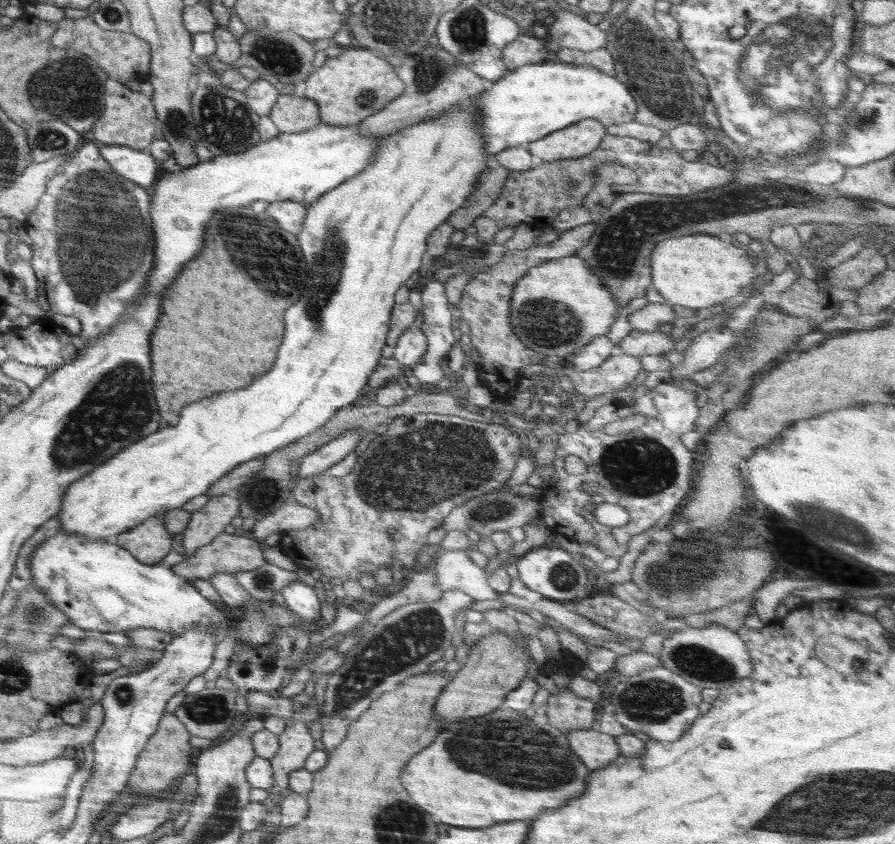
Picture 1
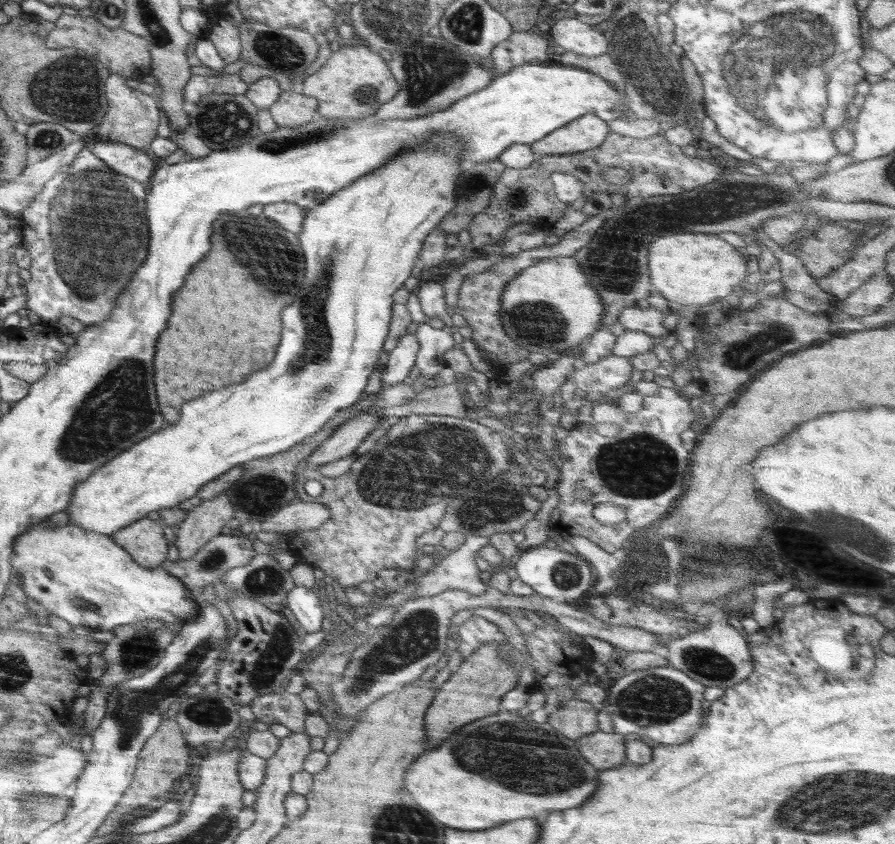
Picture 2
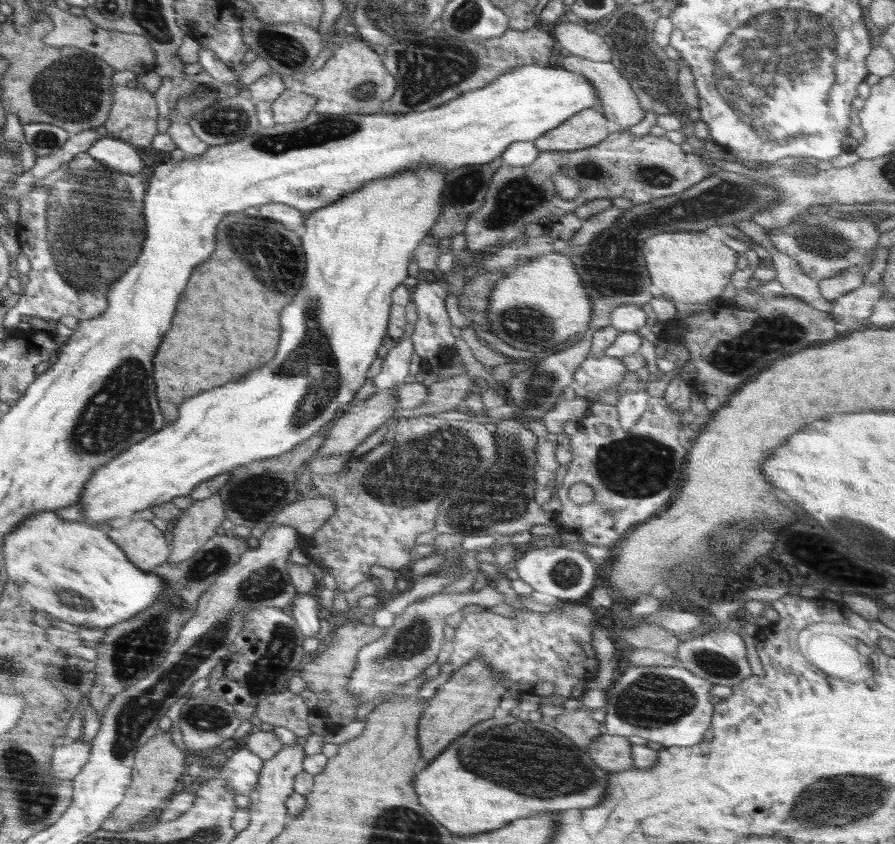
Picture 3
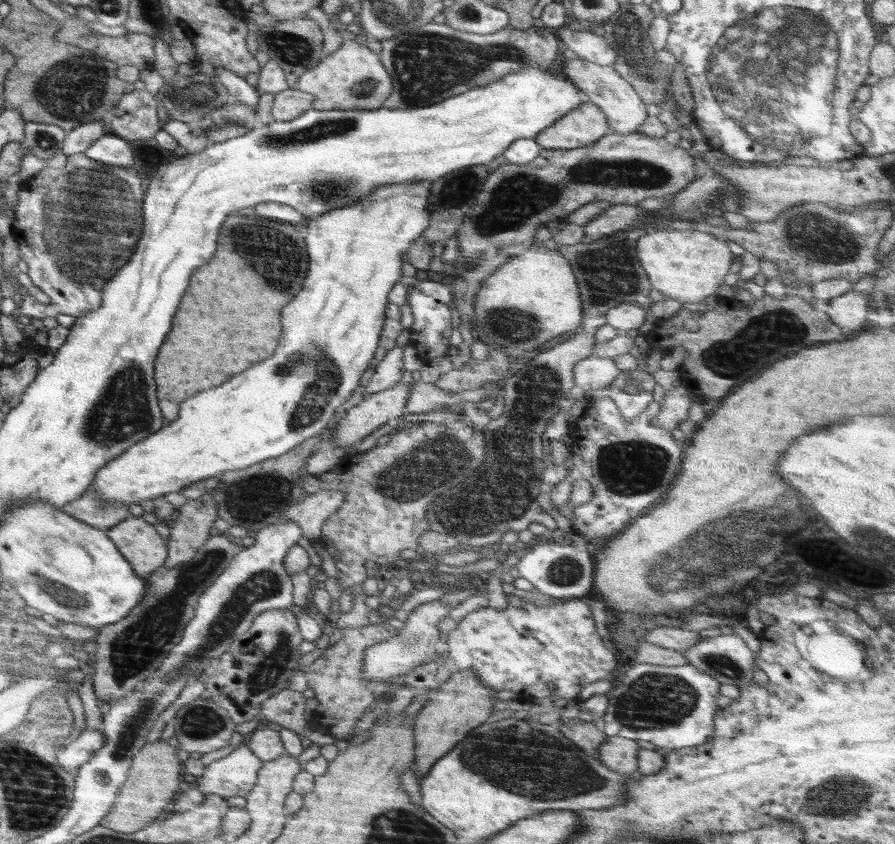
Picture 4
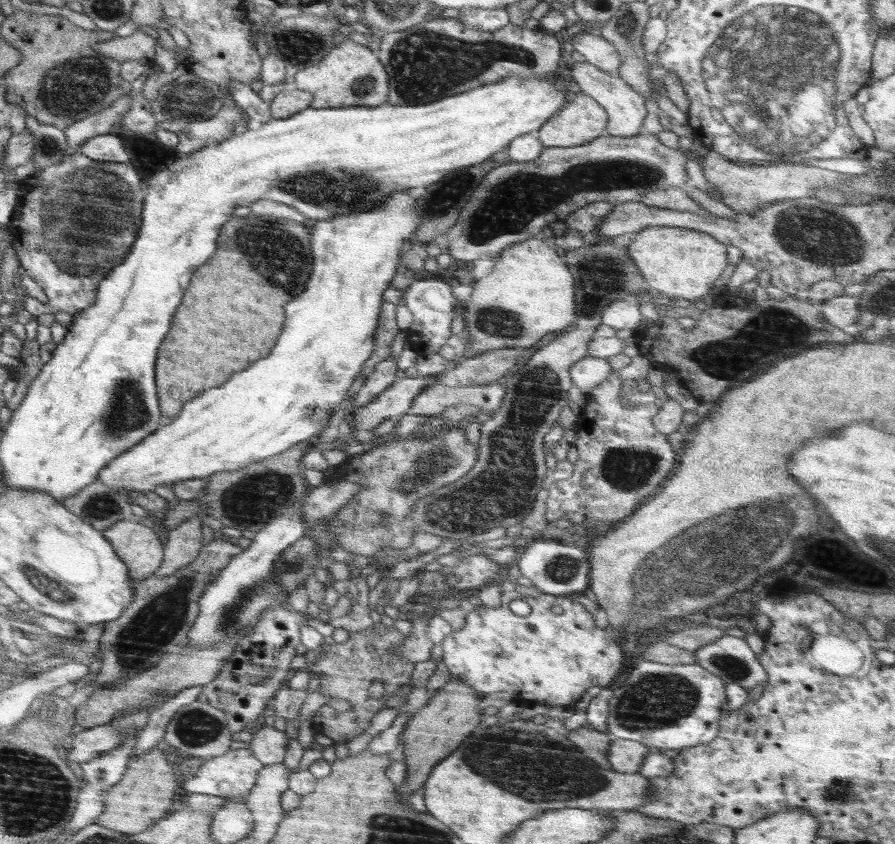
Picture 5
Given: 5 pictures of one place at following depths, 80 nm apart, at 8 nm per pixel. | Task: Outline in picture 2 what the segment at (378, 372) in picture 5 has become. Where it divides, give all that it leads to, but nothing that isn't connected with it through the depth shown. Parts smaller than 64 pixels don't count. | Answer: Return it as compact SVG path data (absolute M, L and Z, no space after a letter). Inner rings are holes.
M406 333L399 338L398 344L389 352L389 361L382 375L382 392L409 376L412 366L415 365L418 351L419 342L415 334Z

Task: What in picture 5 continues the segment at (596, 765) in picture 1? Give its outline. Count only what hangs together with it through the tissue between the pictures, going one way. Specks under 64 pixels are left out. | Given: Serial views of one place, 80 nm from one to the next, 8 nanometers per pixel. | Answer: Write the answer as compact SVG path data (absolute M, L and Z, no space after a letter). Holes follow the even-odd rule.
M615 737L609 744L607 759L615 771L636 773L648 753L650 752L644 743Z

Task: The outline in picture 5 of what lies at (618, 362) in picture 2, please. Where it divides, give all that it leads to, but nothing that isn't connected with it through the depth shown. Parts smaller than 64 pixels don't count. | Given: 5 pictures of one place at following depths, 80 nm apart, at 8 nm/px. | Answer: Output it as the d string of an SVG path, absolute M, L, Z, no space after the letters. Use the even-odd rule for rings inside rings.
M587 355L582 360L575 362L570 368L573 386L585 393L591 393L610 376L614 369L603 358Z

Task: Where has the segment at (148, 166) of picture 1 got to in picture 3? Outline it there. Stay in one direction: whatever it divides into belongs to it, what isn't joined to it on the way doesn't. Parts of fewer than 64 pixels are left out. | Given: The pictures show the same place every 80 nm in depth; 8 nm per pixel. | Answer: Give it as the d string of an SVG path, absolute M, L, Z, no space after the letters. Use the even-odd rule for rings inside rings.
M102 135L87 150L92 158L103 162L104 165L112 167L116 170L122 170L124 173L138 174L138 172L146 172L144 170L144 162L138 156L136 148L126 144L123 139Z

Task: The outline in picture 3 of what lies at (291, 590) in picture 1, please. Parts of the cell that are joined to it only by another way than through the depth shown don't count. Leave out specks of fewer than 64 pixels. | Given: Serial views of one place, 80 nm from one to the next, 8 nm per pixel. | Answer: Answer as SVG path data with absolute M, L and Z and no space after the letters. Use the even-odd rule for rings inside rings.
M296 593L289 608L290 615L305 637L316 637L320 630L319 610L322 609L317 596L312 593Z

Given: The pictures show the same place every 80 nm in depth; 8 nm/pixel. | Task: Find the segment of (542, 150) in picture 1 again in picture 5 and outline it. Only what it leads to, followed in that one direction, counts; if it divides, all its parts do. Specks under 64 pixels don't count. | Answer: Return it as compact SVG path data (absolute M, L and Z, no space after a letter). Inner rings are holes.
M579 91L574 94L572 101L567 102L552 118L548 118L548 122L536 132L536 137L545 148L580 146L606 134L608 119L606 111L591 96Z

